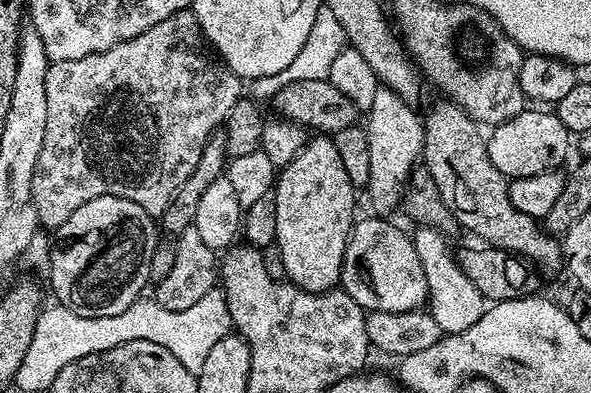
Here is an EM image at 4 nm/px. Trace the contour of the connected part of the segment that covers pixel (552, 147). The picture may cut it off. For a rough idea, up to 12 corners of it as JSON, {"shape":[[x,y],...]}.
{"shape":[[525,108],[487,138],[507,180],[560,169],[571,146],[547,108]]}

